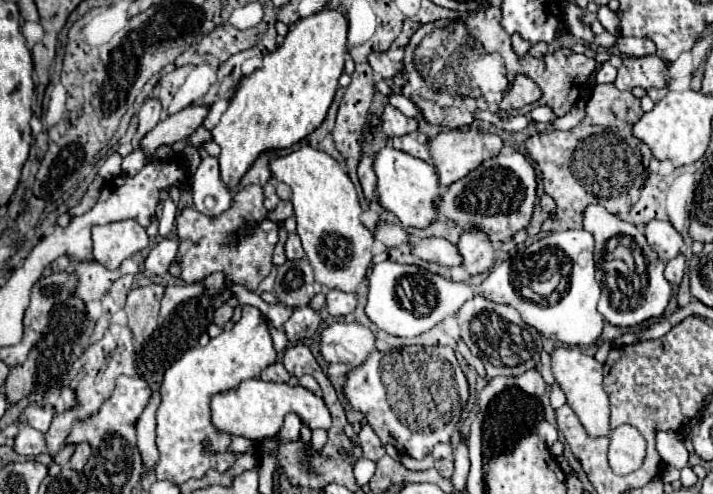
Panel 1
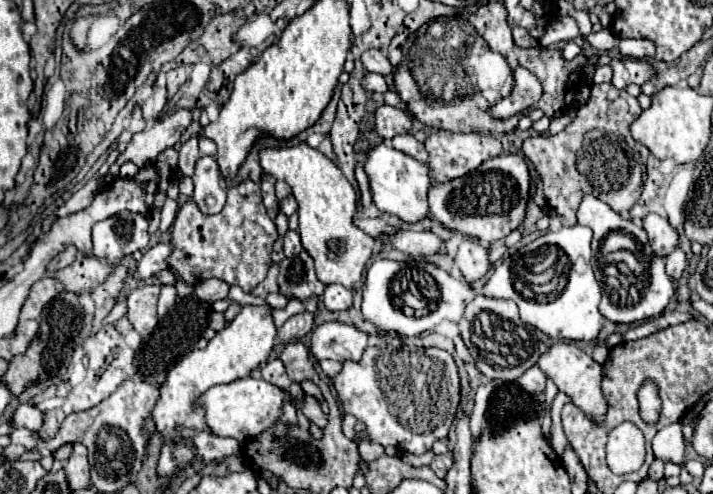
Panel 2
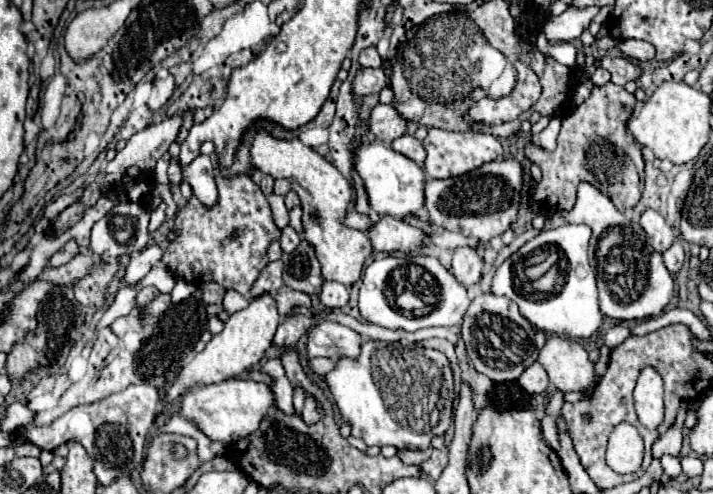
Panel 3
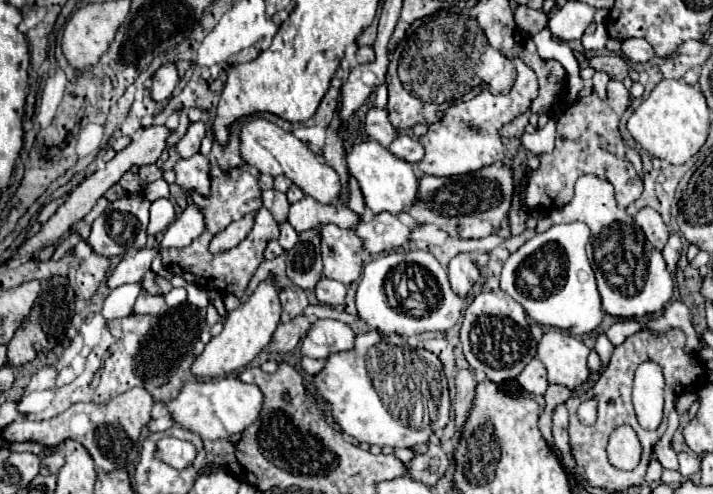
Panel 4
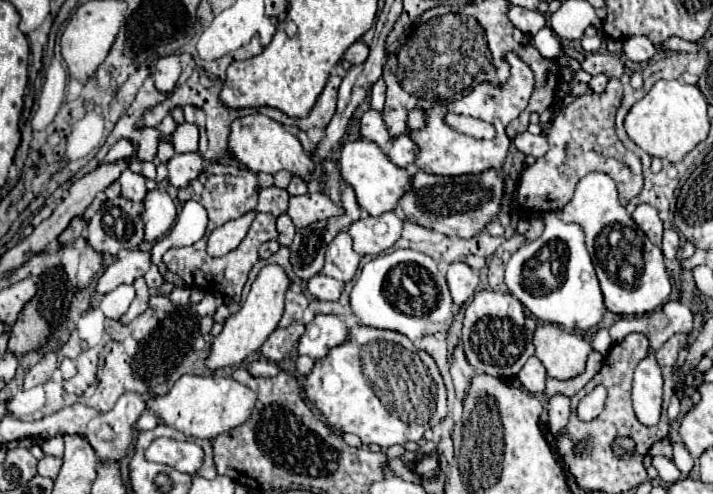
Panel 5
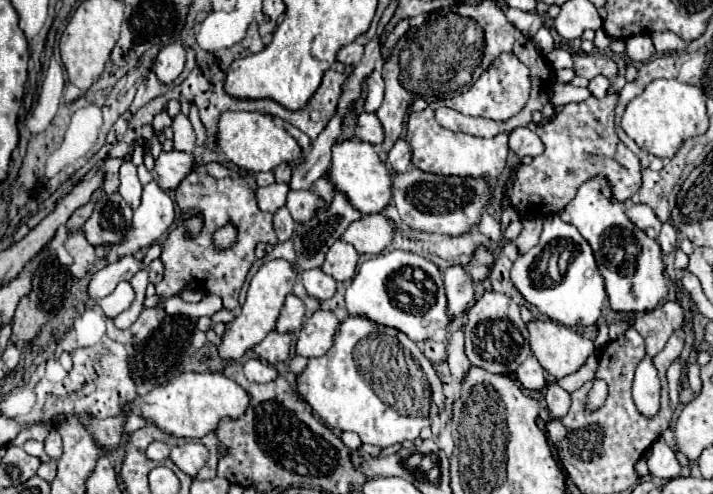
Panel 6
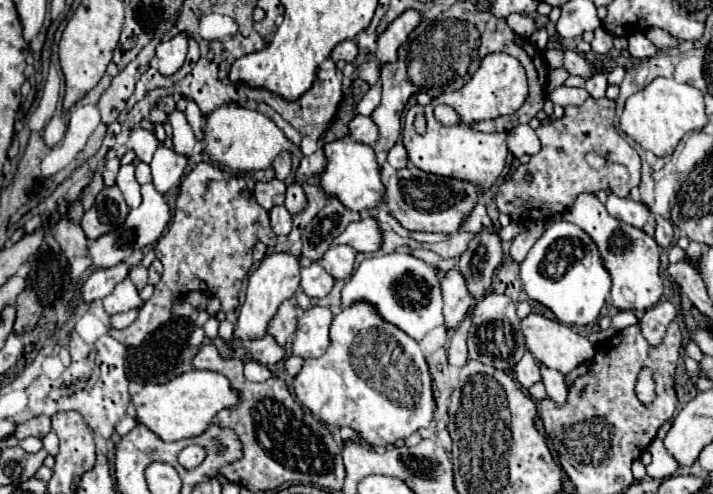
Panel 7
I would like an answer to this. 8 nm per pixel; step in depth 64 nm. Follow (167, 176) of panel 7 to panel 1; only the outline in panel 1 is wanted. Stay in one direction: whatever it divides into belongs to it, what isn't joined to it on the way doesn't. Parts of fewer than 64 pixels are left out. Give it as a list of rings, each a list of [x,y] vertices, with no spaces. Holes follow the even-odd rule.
[[[214,156],[202,158],[196,174],[192,176],[192,194],[194,194],[194,206],[198,212],[206,216],[218,216],[226,208],[230,208],[232,194],[230,190],[222,184],[220,180],[220,170],[218,170],[218,160]],[[206,196],[212,196],[216,202],[206,204]]]

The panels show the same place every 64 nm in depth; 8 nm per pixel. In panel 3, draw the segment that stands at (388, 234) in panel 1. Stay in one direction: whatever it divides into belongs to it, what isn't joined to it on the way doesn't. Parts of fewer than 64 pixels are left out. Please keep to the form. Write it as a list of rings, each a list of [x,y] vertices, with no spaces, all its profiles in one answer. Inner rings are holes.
[[[348,210],[346,216],[344,216],[344,224],[346,224],[348,228],[356,228],[356,230],[366,232],[366,228],[370,228],[372,220],[370,220],[368,216],[364,216],[364,214],[358,214],[356,210]]]

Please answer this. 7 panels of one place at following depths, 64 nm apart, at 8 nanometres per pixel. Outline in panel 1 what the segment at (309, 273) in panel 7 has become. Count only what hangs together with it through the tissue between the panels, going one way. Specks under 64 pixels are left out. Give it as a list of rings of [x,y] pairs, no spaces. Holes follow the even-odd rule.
[[[328,290],[326,292],[326,308],[332,316],[352,314],[354,308],[356,308],[356,296],[346,294],[342,290]]]

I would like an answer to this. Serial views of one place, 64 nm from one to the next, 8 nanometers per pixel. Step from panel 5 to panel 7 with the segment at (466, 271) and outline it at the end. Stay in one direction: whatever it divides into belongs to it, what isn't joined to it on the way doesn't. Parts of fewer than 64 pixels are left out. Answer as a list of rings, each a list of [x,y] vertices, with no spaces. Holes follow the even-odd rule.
[[[450,270],[446,278],[442,278],[440,288],[444,298],[444,326],[452,330],[464,320],[468,308],[472,306],[472,300],[466,292],[466,280],[462,280],[462,274],[458,270]]]

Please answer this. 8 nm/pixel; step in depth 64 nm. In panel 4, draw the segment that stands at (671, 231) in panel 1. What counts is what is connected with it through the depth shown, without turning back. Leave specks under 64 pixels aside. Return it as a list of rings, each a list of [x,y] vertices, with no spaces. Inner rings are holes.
[[[646,206],[646,208],[642,208],[642,210],[636,212],[634,220],[644,230],[646,238],[650,240],[650,244],[654,244],[654,248],[662,250],[664,244],[666,244],[666,240],[668,240],[668,228],[666,228],[662,216],[654,208]]]

